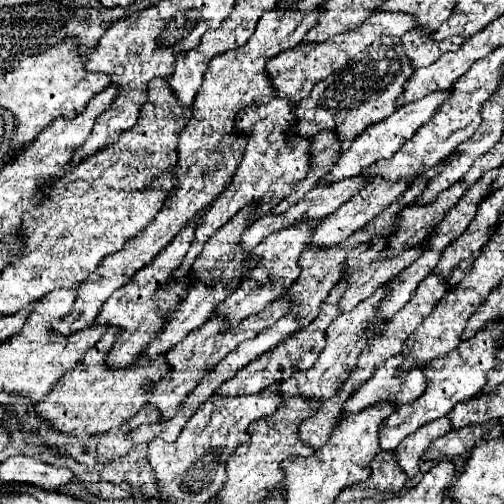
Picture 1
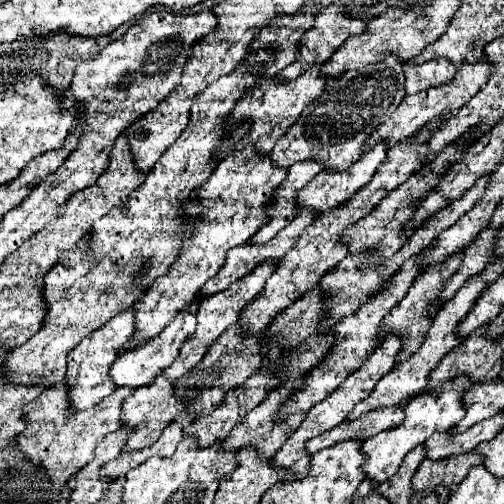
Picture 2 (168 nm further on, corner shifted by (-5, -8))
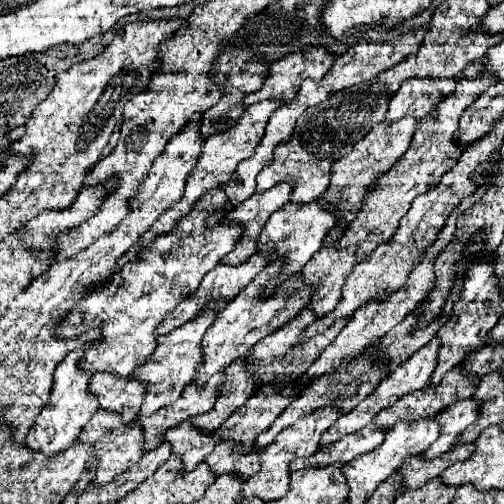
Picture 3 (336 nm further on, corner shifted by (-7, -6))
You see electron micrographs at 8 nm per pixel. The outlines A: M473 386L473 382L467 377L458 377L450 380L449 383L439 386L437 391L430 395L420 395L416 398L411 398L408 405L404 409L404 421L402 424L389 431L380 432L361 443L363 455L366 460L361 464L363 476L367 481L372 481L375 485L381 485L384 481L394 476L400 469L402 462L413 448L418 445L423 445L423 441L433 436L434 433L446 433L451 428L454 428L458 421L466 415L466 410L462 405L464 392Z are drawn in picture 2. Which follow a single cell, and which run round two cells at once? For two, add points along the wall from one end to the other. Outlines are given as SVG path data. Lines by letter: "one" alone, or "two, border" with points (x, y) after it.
A: one

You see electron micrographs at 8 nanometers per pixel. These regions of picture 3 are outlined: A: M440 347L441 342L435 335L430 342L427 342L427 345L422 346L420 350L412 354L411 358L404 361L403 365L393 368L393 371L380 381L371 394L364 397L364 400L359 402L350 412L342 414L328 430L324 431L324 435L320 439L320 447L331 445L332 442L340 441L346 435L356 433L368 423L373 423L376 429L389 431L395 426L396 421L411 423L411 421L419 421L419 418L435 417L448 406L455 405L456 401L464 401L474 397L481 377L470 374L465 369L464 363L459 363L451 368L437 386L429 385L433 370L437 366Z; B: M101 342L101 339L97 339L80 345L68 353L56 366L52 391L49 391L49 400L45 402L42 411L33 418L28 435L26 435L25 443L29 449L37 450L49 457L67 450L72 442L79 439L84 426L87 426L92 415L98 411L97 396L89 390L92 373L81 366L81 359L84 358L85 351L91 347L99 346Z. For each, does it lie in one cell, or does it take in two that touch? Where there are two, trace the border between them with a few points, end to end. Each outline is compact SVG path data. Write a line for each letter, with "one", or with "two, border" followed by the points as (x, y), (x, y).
A: two, border (428, 385), (413, 392), (405, 393), (393, 404), (383, 408), (371, 422)
B: one

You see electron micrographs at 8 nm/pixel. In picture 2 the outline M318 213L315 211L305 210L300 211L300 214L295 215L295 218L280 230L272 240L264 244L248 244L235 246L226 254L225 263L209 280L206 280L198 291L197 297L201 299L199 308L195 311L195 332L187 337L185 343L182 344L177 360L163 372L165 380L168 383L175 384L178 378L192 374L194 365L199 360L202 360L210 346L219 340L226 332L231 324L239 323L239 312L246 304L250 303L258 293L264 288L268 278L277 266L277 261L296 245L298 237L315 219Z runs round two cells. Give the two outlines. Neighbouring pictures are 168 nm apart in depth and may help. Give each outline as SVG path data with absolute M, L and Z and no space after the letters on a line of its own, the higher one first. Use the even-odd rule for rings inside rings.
M305 210L300 211L300 214L295 215L295 218L288 224L288 226L284 227L283 230L280 230L276 236L272 237L272 240L268 240L268 242L264 244L248 244L244 243L242 246L235 246L231 248L231 250L226 254L225 263L220 268L220 271L216 273L216 276L212 276L209 280L206 280L204 284L198 291L197 297L199 299L205 298L207 296L213 296L216 292L222 292L222 290L226 290L233 283L237 283L237 280L241 278L245 278L253 272L257 266L263 265L269 261L273 261L277 263L279 259L293 248L298 242L298 237L300 233L302 233L315 219L317 219L318 213L315 211Z
M273 261L257 266L251 274L237 280L237 283L233 283L226 290L216 292L213 296L201 298L199 308L195 311L195 320L197 320L195 332L191 333L185 343L182 344L177 360L174 360L173 364L163 372L163 376L165 380L168 380L168 383L175 384L178 378L192 374L194 365L199 360L202 360L206 352L209 351L210 346L213 346L224 335L224 332L231 324L239 323L239 312L242 312L244 306L258 296L258 293L266 285L268 278L270 278L271 273L274 273L276 266L277 263Z

